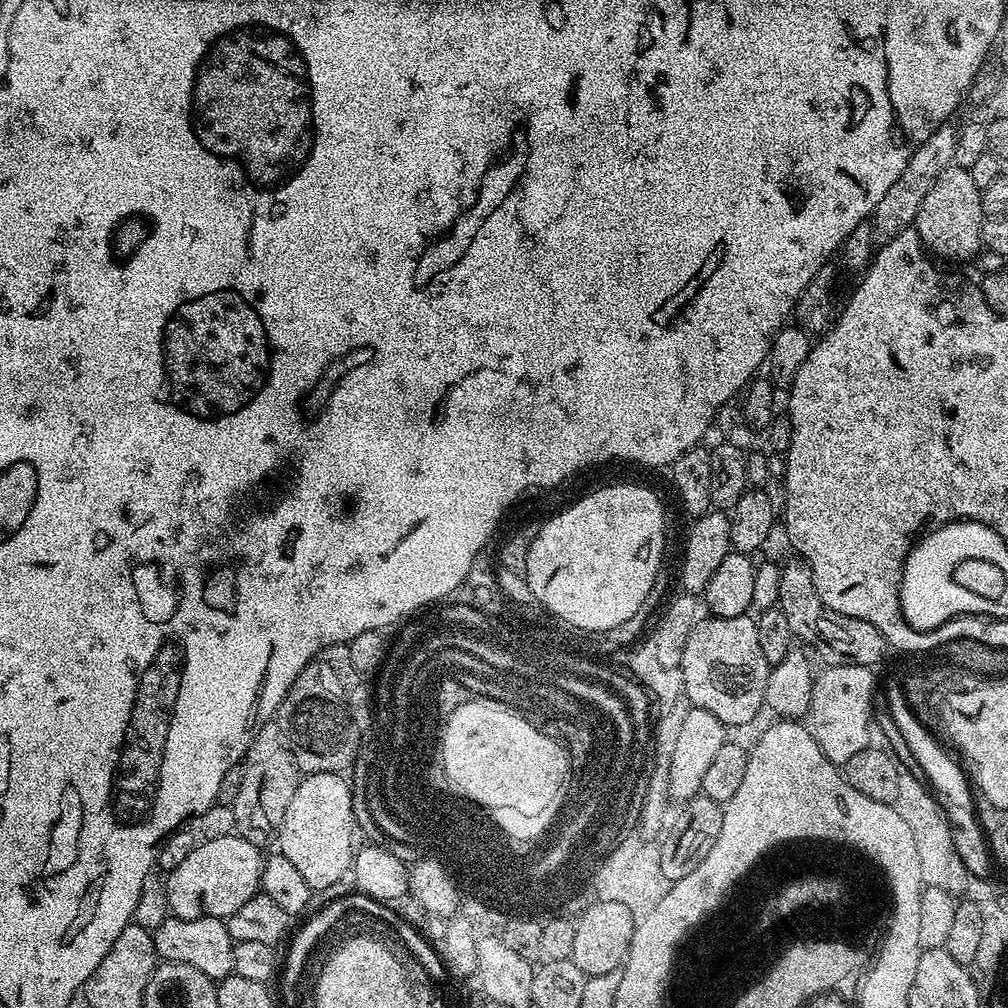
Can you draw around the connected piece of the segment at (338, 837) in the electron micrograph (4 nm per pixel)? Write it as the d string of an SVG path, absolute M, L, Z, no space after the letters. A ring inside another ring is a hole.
M330 771L305 777L298 790L294 790L294 799L286 809L286 818L278 833L279 851L290 858L290 863L313 890L334 887L353 867L353 789L347 779L344 781L338 775Z

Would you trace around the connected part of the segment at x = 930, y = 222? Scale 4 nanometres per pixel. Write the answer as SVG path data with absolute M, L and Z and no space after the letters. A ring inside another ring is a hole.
M949 166L936 179L934 186L930 186L926 198L922 198L922 206L918 206L914 227L925 249L933 257L941 261L975 261L979 257L984 248L982 226L986 219L982 210L981 191L981 188L974 186L974 178L969 169L955 166Z

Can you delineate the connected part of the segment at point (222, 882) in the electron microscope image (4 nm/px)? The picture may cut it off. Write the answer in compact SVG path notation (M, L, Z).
M238 834L213 840L201 839L196 848L190 850L190 855L173 872L167 873L169 913L183 920L207 916L227 918L234 914L234 910L238 910L242 902L250 902L250 898L261 891L266 860L263 855L260 857L260 851L257 845L251 844L249 840L243 840Z

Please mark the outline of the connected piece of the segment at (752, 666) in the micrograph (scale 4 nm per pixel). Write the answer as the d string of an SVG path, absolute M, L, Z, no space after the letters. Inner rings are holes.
M751 615L738 618L718 618L712 616L701 622L693 623L692 632L688 635L686 650L678 673L691 707L710 710L725 726L748 724L760 710L765 707L764 695L770 666L762 655L762 646L758 643L758 626Z

